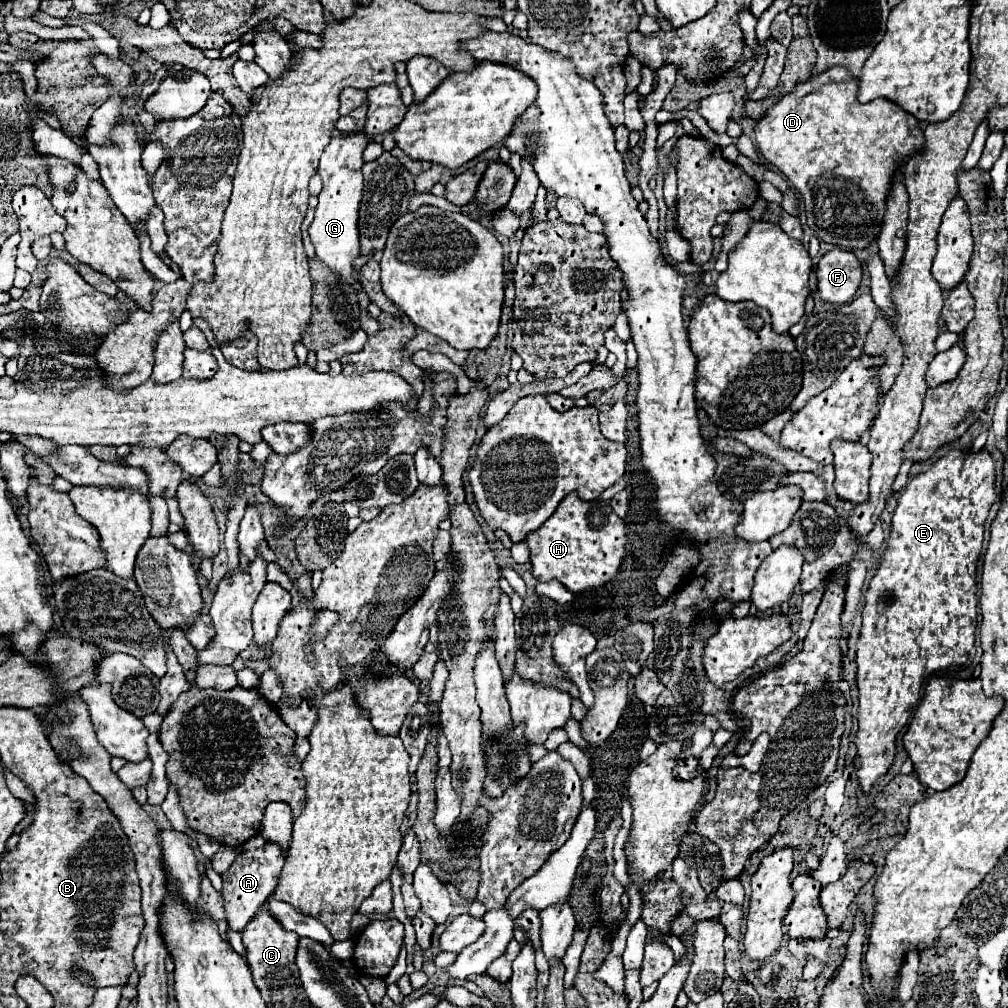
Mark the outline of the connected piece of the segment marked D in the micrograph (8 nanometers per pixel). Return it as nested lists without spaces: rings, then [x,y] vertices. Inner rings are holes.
[[[833,66],[805,82],[799,82],[793,92],[775,100],[755,124],[755,142],[761,156],[769,164],[777,166],[799,190],[809,228],[819,240],[847,250],[867,248],[877,238],[891,174],[907,160],[907,156],[915,154],[923,146],[923,128],[915,122],[913,114],[907,114],[887,98],[861,104],[857,92],[859,80],[853,78],[845,66]]]

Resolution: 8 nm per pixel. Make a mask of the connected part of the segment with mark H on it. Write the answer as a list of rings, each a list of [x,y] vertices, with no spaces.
[[[575,492],[567,494],[553,516],[535,532],[527,534],[533,576],[539,582],[559,580],[571,592],[583,592],[609,582],[625,556],[625,522],[603,500],[583,502]]]

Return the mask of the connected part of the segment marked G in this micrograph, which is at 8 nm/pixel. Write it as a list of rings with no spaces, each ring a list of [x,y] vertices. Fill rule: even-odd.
[[[355,134],[351,138],[331,138],[327,148],[321,154],[319,176],[323,178],[323,190],[319,194],[319,204],[315,208],[315,218],[309,224],[309,238],[317,250],[317,258],[327,264],[335,274],[339,274],[355,292],[361,290],[361,282],[357,280],[355,260],[361,258],[359,244],[359,204],[363,196],[363,150],[369,144],[365,134]]]

